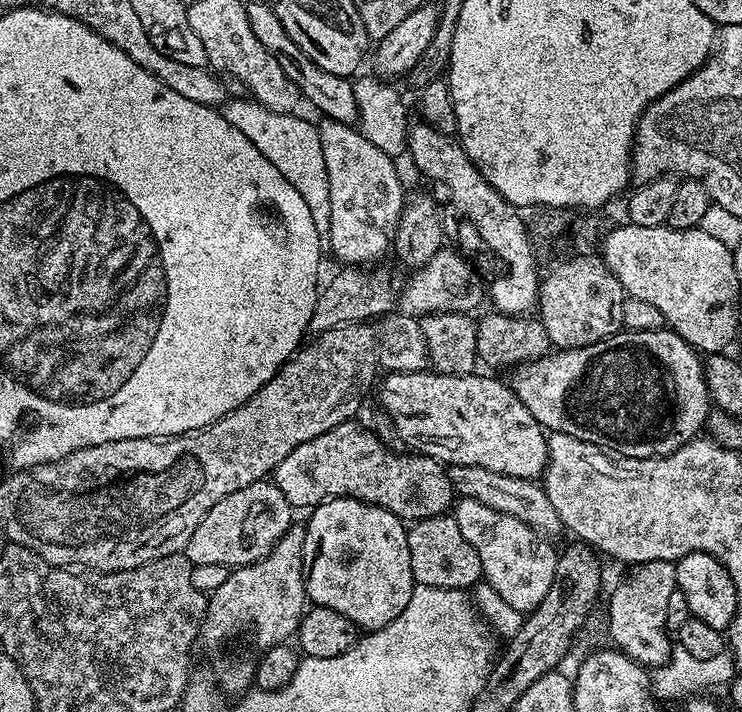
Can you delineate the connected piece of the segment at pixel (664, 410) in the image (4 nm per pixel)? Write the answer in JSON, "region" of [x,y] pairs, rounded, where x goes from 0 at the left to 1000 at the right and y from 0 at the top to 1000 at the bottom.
{"region":[[[899,459],[880,466],[837,463],[794,489],[757,489],[689,518],[693,553],[740,608],[768,610],[832,640],[881,643],[914,632],[950,605],[961,562],[954,555],[945,496]]]}

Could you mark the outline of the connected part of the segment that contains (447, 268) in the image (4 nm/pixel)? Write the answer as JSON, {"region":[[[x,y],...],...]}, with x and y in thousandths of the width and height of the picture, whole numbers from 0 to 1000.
{"region":[[[594,351],[580,362],[569,376],[559,378],[550,393],[550,400],[539,410],[538,437],[562,447],[582,442],[586,438],[635,440],[647,426],[654,426],[655,404],[642,389],[643,378],[629,371],[627,361],[619,353],[602,354]]]}

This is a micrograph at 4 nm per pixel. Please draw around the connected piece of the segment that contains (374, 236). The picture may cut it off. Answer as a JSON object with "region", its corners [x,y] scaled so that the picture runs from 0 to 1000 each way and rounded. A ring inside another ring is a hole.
{"region":[[[433,167],[429,178],[431,183],[431,198],[434,199],[434,222],[439,228],[439,250],[445,250],[445,317],[439,327],[439,343],[447,347],[447,354],[460,367],[464,374],[501,374],[505,365],[512,365],[518,360],[518,353],[524,353],[526,344],[530,341],[534,330],[534,319],[539,310],[539,302],[544,294],[547,279],[547,268],[544,270],[544,258],[539,254],[539,242],[534,237],[535,226],[530,221],[515,216],[515,211],[509,211],[509,205],[504,205],[504,199],[499,199],[499,194],[493,194],[485,187],[484,178],[474,174],[462,174],[454,169]]]}

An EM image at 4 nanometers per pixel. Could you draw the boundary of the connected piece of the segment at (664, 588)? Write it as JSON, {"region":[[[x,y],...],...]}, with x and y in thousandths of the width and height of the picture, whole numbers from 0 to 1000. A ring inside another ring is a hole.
{"region":[[[903,787],[871,789],[856,794],[838,817],[833,819],[822,837],[819,848],[819,882],[825,896],[823,903],[838,917],[868,938],[885,938],[904,921],[906,899],[899,881],[899,847],[912,827],[912,801]]]}

